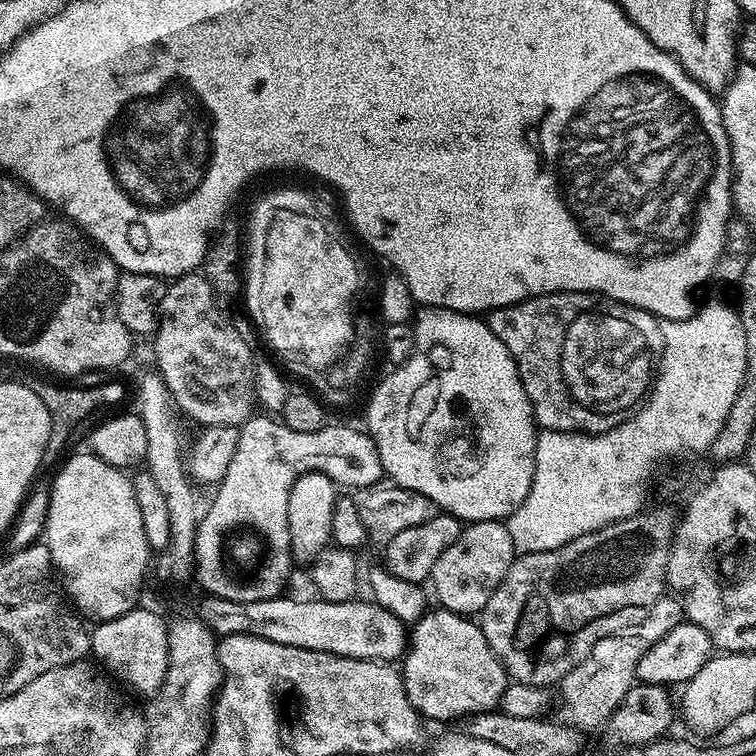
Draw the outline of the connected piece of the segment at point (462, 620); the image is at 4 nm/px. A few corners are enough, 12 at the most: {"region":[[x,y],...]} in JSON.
{"region":[[446,608],[411,625],[404,689],[421,717],[501,703],[510,677],[479,623]]}

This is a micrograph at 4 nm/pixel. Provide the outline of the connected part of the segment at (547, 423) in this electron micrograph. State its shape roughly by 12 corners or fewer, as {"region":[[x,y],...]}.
{"region":[[595,292],[492,309],[537,425],[597,436],[649,395],[657,317]]}

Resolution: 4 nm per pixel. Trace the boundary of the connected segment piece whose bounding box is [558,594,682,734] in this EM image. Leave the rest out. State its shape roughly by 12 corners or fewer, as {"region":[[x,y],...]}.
{"region":[[671,595],[561,678],[563,723],[603,729],[642,654],[674,626]]}

